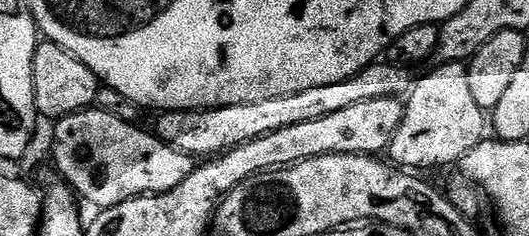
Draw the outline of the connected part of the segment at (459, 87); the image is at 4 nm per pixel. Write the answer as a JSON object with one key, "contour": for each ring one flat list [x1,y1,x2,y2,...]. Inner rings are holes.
{"contour":[[443,63,438,67,436,73,414,82,403,107,403,121,391,141,390,160,407,171,458,166,473,147,483,142,483,132,489,129,488,118,483,118,485,110,477,107,477,99,473,99,473,90,469,88,467,65]]}

